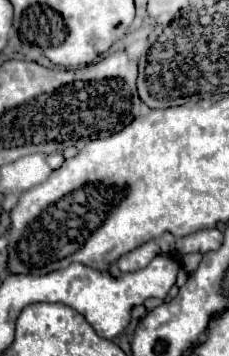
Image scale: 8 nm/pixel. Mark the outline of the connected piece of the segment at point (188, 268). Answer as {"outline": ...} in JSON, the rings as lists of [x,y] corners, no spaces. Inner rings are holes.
{"outline":[[[189,253],[181,257],[182,268],[187,273],[194,272],[197,265],[199,265],[199,261],[201,261],[201,253]]]}

